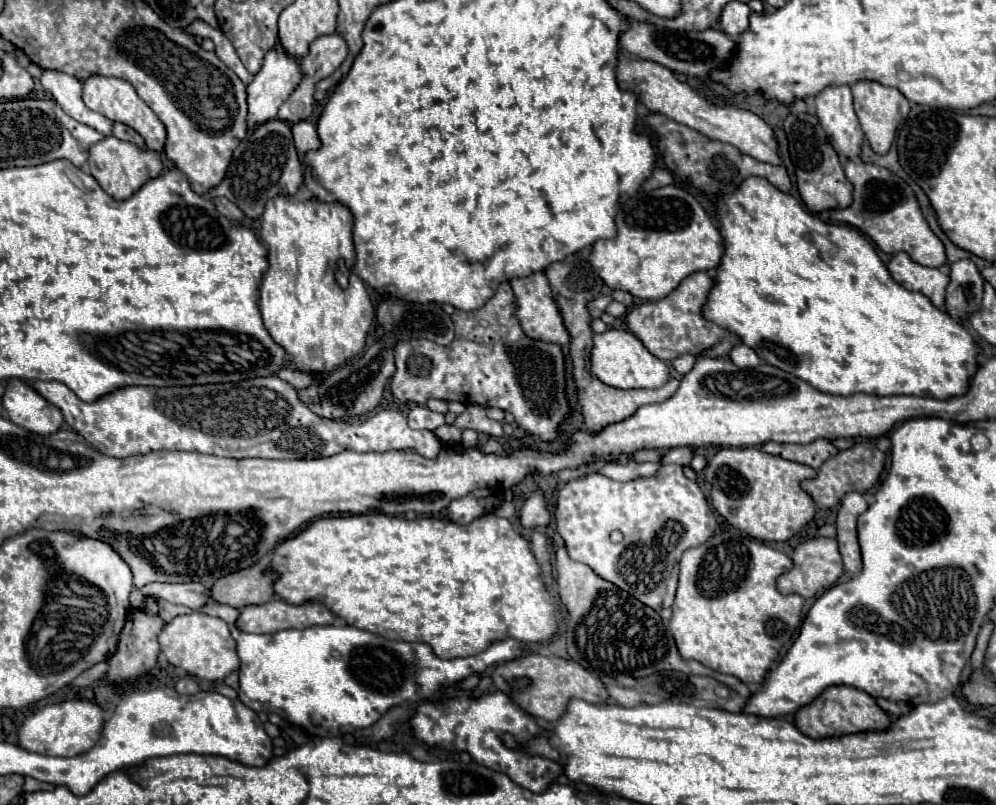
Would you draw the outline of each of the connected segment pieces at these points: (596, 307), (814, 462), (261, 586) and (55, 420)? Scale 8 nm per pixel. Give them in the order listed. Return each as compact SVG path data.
M602 295L602 297L598 297L598 299L594 299L590 305L588 305L588 311L590 311L590 315L592 317L600 317L602 313L604 313L604 309L610 305L610 297L608 295Z
M816 439L808 445L788 445L788 443L764 443L762 451L770 455L778 455L788 461L796 461L802 465L808 465L812 469L818 469L828 457L836 455L838 449L830 443L830 439Z
M262 559L254 563L252 567L220 577L210 587L210 599L214 603L230 605L234 609L242 609L246 605L268 603L274 597L274 593L270 587L270 595L268 595L268 575L264 573L270 573L270 571L266 569L266 563L268 559Z
M10 379L4 393L4 409L8 417L38 435L52 435L64 425L64 415L58 407L42 399L32 387L20 379Z

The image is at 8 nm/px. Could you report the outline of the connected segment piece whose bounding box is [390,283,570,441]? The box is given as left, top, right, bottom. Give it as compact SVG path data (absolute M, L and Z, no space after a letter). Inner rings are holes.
M500 283L492 299L476 311L456 309L452 321L458 337L454 337L448 347L428 339L412 339L396 347L396 373L390 381L394 397L400 401L414 401L418 405L436 397L466 405L498 407L502 411L510 411L524 431L544 441L552 441L560 421L570 413L564 395L564 355L560 345L534 339L526 341L526 335L514 317L514 293L510 283ZM512 349L518 349L518 369Z

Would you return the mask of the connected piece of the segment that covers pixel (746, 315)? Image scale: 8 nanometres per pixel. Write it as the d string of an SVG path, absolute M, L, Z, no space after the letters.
M746 177L740 187L732 193L720 193L716 197L716 225L724 241L724 255L720 259L720 265L716 267L714 285L708 293L708 301L702 307L702 317L720 325L728 333L736 335L744 345L756 351L760 361L770 363L782 371L788 371L804 381L808 381L812 387L830 393L830 395L854 395L854 393L870 393L870 395L920 395L920 397L934 397L934 399L948 399L954 395L962 395L966 391L966 383L976 373L976 353L978 347L968 333L964 325L960 325L950 315L942 313L938 307L930 303L928 297L922 293L914 293L904 289L900 283L896 283L880 257L876 255L874 247L852 227L848 225L836 225L836 223L824 223L818 215L808 213L808 209L802 207L800 201L796 201L792 195L780 191L768 179L764 177Z

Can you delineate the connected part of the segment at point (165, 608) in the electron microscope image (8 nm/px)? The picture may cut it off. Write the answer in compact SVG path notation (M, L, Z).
M160 601L158 605L160 605L160 617L162 617L166 623L172 621L176 615L182 615L182 613L190 613L190 611L194 611L194 609L190 609L190 607L174 605L174 603L168 603L168 601Z

